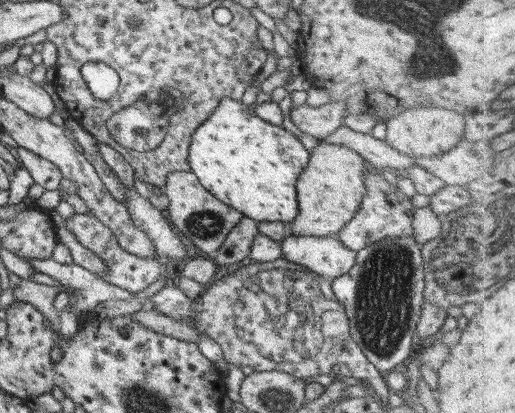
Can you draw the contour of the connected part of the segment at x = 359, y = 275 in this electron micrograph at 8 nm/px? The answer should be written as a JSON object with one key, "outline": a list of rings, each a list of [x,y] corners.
{"outline":[[[381,238],[373,244],[367,244],[355,254],[353,266],[346,274],[330,280],[333,295],[342,304],[349,323],[349,335],[359,346],[363,355],[372,363],[378,372],[401,369],[412,353],[409,349],[415,340],[414,329],[420,316],[424,288],[424,269],[422,267],[421,248],[414,239]]]}

